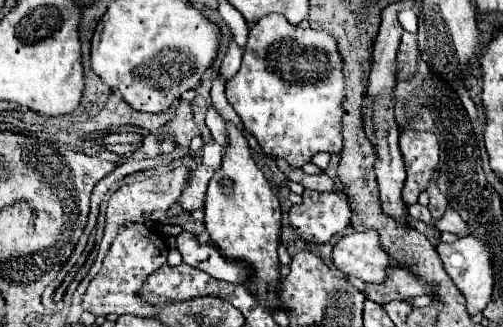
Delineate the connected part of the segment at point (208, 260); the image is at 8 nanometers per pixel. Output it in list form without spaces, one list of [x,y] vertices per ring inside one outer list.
[[[181,232],[177,236],[177,250],[183,256],[183,262],[195,266],[217,280],[225,280],[231,284],[243,284],[249,280],[251,270],[237,260],[227,260],[219,254],[213,244],[199,242],[191,232]]]

